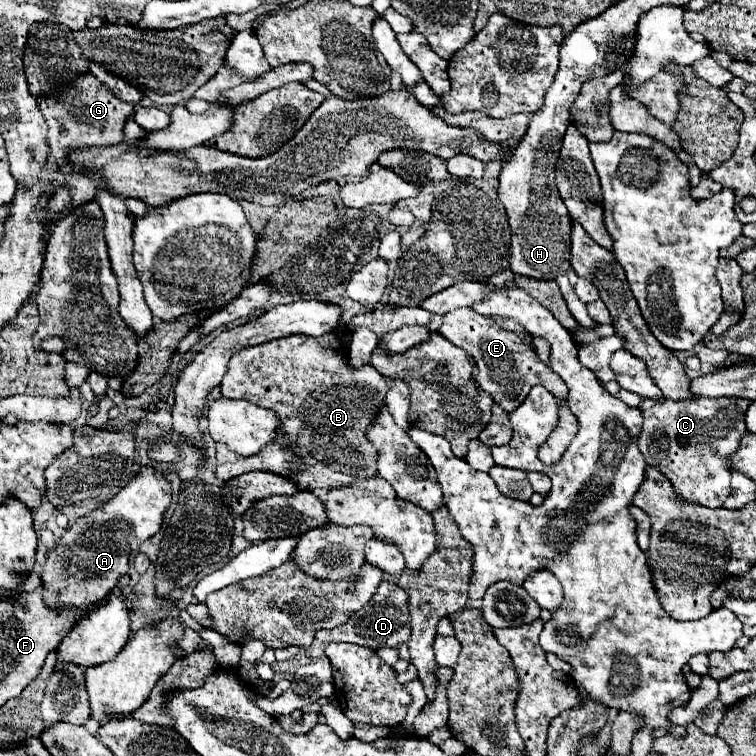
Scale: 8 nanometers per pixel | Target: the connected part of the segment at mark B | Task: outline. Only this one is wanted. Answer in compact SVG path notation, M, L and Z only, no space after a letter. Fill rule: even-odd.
M337 329L321 337L291 335L285 339L273 339L257 347L247 347L231 357L229 371L221 381L223 397L245 399L265 409L271 409L281 419L281 435L289 439L289 447L281 447L281 443L269 443L269 447L263 447L263 451L251 455L251 459L245 459L229 450L225 444L216 442L215 477L219 481L227 481L252 471L269 471L293 479L299 491L313 491L343 487L347 483L355 483L377 475L377 449L365 439L365 429L371 425L373 417L377 415L377 409L385 403L387 385L383 381L383 375L373 365L353 369L349 365L345 351L339 351L335 345L341 345Z

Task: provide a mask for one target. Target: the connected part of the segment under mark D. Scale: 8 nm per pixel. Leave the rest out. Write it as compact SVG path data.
M381 581L381 585L377 587L375 595L371 597L371 601L359 609L357 613L353 613L349 617L347 623L335 627L335 629L321 629L317 631L317 639L323 643L331 643L331 641L345 641L345 643L355 643L355 645L363 645L369 649L381 649L381 647L399 647L401 643L409 641L411 637L411 615L407 609L407 595L401 587L397 587L395 583L389 581Z

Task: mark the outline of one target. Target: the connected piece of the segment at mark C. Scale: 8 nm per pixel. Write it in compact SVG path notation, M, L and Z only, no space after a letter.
M645 399L641 403L643 431L639 435L639 451L645 455L649 467L657 467L677 491L681 501L701 503L705 507L721 507L731 491L731 467L729 455L738 448L745 428L745 411L749 407L747 399Z

